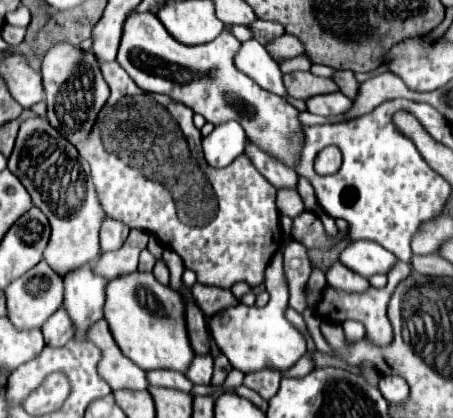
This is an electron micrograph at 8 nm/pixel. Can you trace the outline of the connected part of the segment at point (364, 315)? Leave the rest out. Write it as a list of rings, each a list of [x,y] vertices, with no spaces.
[[[398,262],[390,272],[388,272],[388,284],[384,288],[368,288],[366,292],[362,294],[354,294],[354,292],[338,292],[338,290],[332,290],[330,286],[324,288],[324,294],[322,294],[322,302],[316,306],[316,314],[326,320],[326,322],[344,322],[348,318],[352,320],[358,320],[366,326],[366,338],[374,344],[390,344],[392,340],[392,326],[388,322],[388,316],[386,316],[386,308],[388,308],[388,302],[390,302],[390,296],[394,294],[394,288],[400,284],[400,280],[404,280],[406,276],[410,276],[410,264],[406,262]]]

